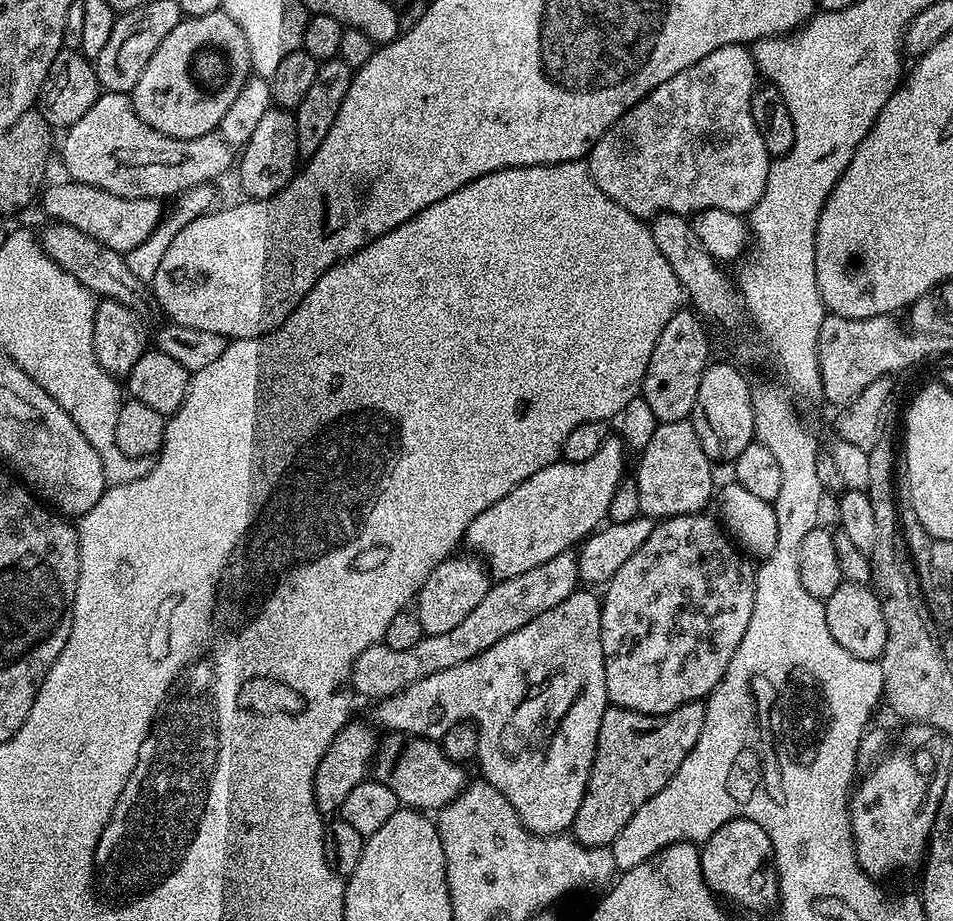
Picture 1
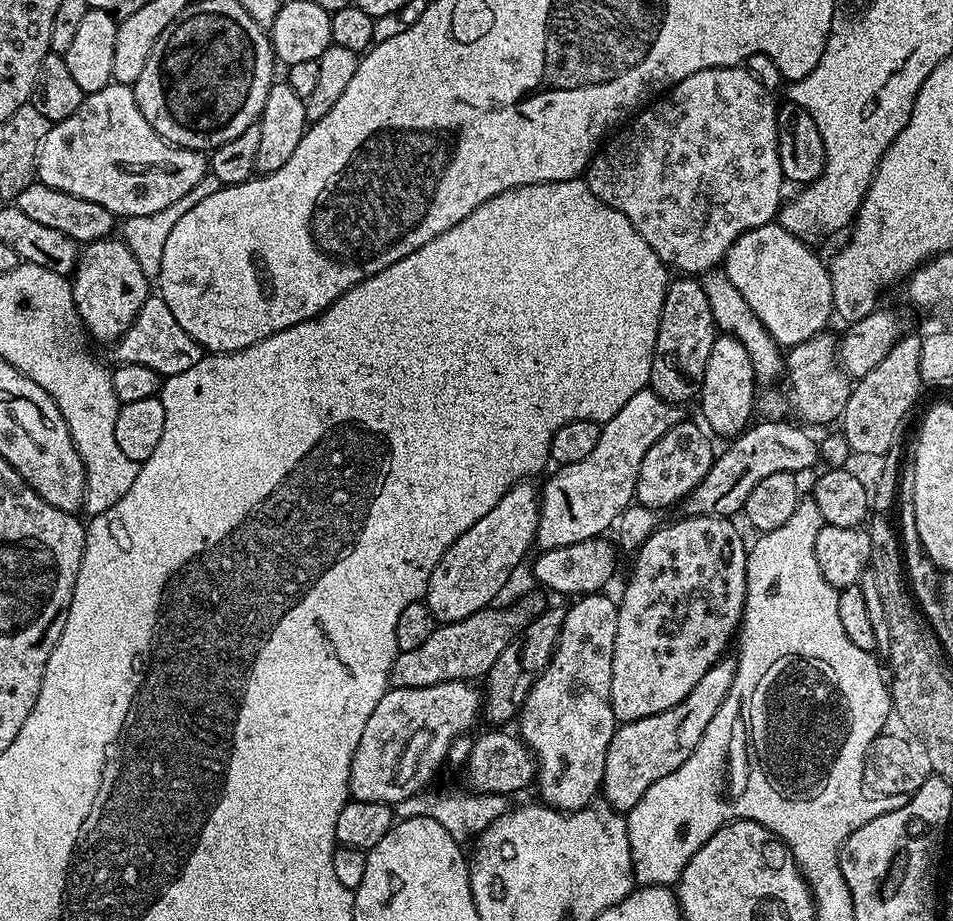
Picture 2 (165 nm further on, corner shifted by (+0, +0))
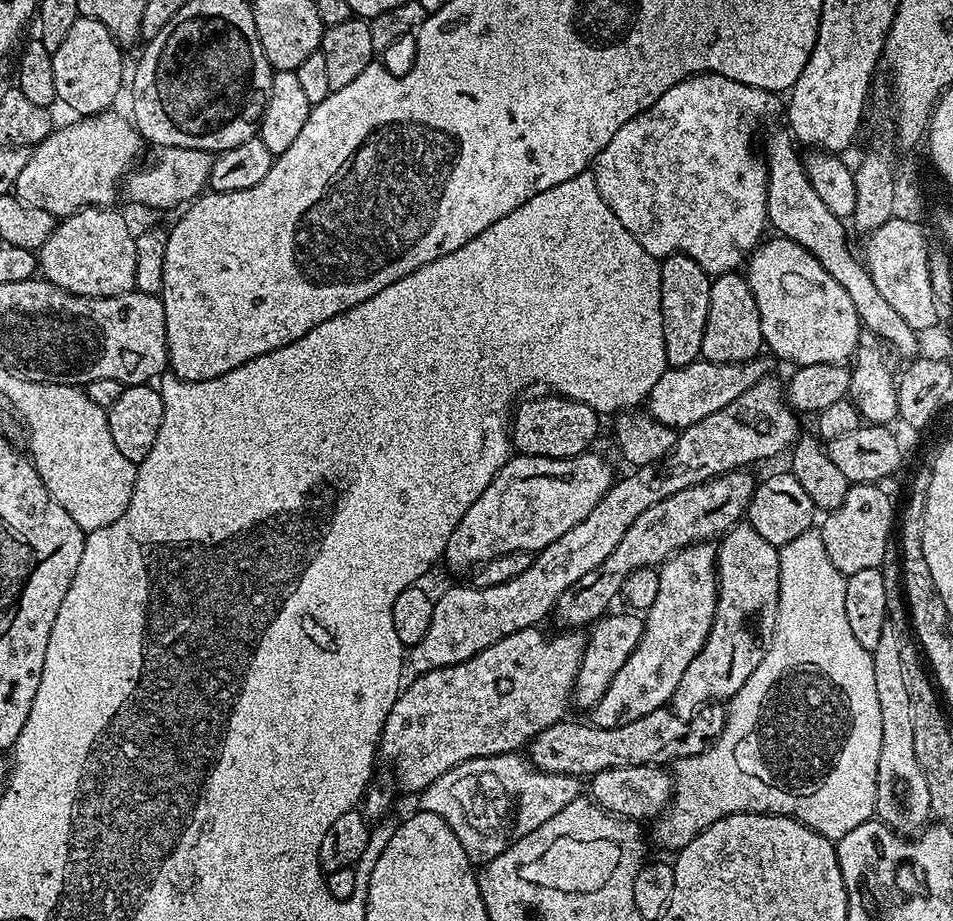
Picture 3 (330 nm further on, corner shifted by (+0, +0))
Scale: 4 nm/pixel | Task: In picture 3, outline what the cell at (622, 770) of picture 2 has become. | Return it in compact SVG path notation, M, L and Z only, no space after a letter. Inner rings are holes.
M741 522L733 524L724 533L716 550L716 613L710 626L710 632L704 645L690 666L686 666L686 674L682 674L682 682L674 690L670 707L681 718L687 718L706 704L731 701L732 695L754 674L758 662L762 662L764 653L768 651L768 643L776 629L776 611L778 610L778 594L780 593L780 554L777 545L766 542L758 530L754 530Z

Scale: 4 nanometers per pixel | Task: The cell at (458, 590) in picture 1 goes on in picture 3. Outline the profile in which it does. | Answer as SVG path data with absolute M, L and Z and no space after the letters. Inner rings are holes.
M596 450L566 458L513 455L498 470L490 486L482 490L478 502L462 514L444 547L443 559L452 568L472 570L502 554L540 552L550 542L558 542L566 530L578 526L613 483L611 466Z

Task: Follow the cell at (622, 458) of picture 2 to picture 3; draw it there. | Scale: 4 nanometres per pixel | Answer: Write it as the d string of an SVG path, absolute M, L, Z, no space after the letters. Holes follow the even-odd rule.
M701 358L686 366L677 368L670 366L650 390L646 401L646 411L658 422L683 430L694 426L694 422L702 422L702 418L710 418L710 414L722 410L722 406L730 406L734 398L746 394L750 386L754 386L768 375L768 364L764 358L743 360L733 364L719 364Z

